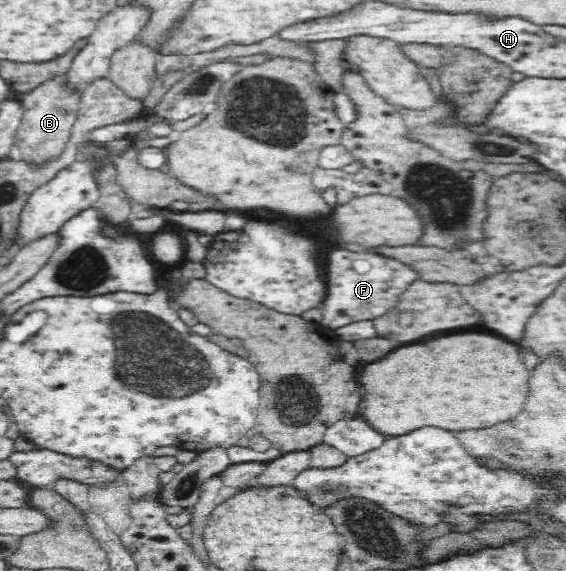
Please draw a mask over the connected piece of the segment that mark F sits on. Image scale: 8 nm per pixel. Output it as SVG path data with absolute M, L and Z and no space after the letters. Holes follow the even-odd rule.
M343 249L331 251L327 267L327 297L321 303L320 312L323 319L320 324L337 329L353 321L375 319L377 315L389 311L389 307L393 307L393 303L401 299L405 287L415 279L417 275L409 267L393 259L385 259L373 253L349 253ZM399 283L403 283L403 287Z

